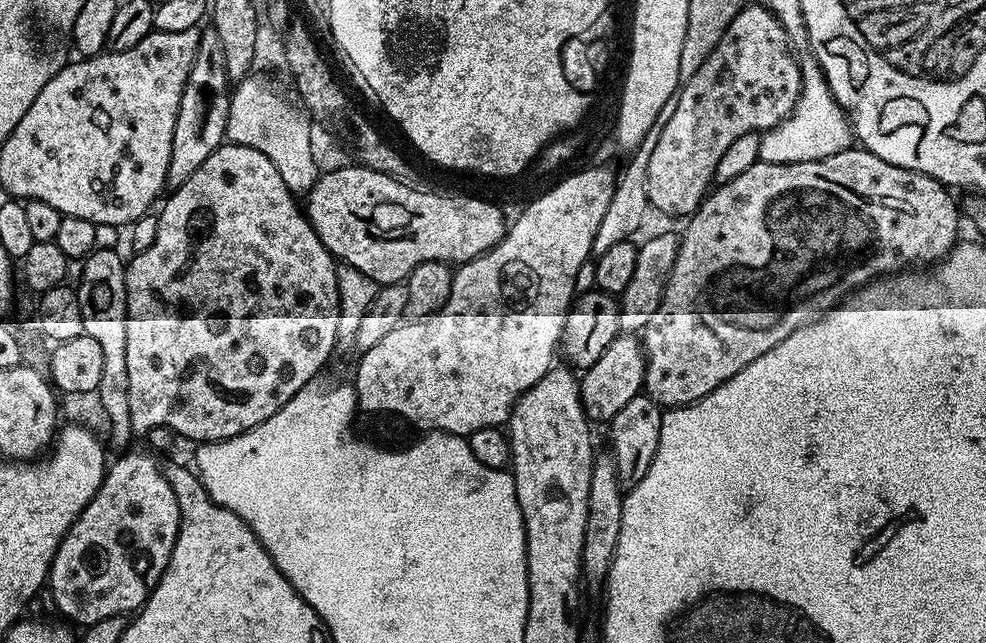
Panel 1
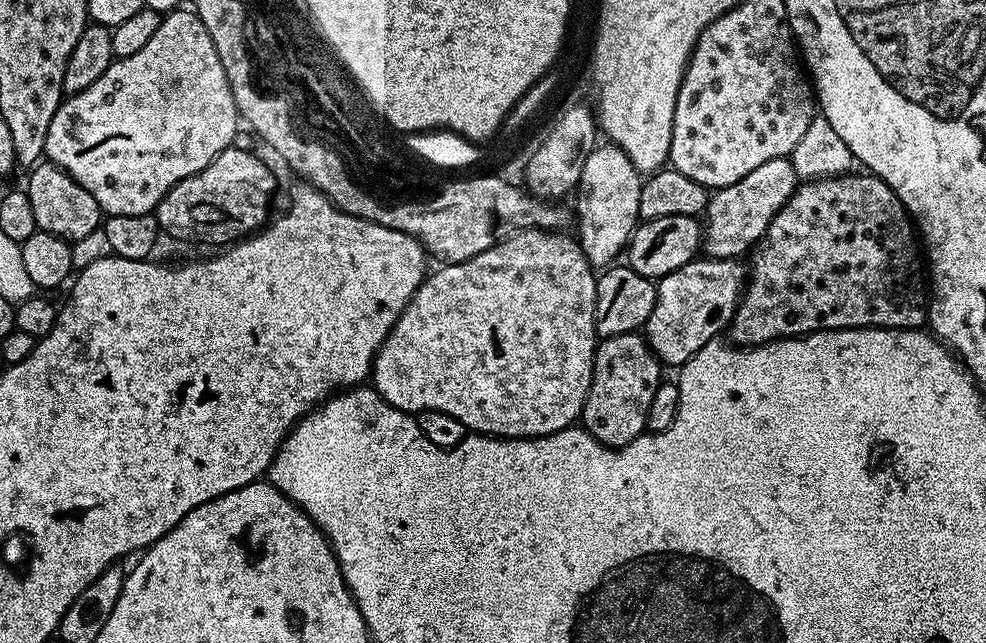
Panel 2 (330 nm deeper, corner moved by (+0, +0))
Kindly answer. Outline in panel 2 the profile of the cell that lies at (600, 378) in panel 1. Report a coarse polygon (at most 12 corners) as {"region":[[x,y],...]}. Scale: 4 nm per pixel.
{"region":[[697,258],[659,277],[642,332],[683,366],[731,325],[739,259]]}

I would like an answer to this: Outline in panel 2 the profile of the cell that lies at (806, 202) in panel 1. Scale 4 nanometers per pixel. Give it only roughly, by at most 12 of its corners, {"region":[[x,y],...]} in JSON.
{"region":[[885,180],[797,183],[751,249],[741,349],[925,327]]}

